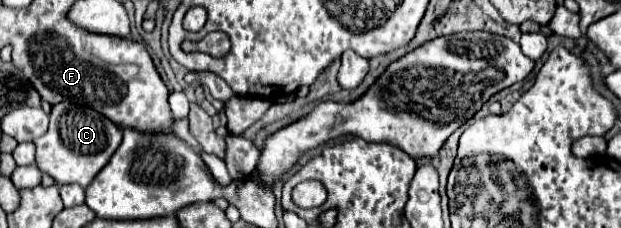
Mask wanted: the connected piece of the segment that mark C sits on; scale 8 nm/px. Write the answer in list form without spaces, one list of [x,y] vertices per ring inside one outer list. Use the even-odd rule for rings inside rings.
[[[68,101],[56,103],[50,113],[50,129],[46,135],[34,141],[36,165],[42,173],[48,173],[58,185],[78,183],[88,187],[98,171],[110,161],[112,153],[122,141],[122,129],[108,117],[100,115],[90,107],[80,107]]]

